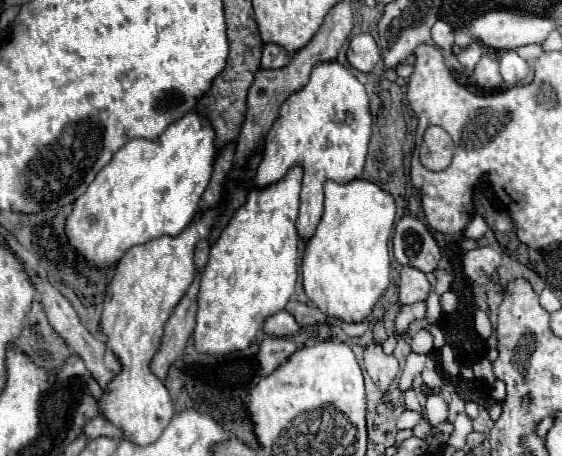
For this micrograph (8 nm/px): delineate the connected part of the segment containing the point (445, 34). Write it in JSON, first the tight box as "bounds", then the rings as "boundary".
{"bounds":[432,21,454,51],"boundary":[[[436,21],[432,27],[432,41],[444,51],[450,51],[454,47],[454,29],[446,21]]]}

